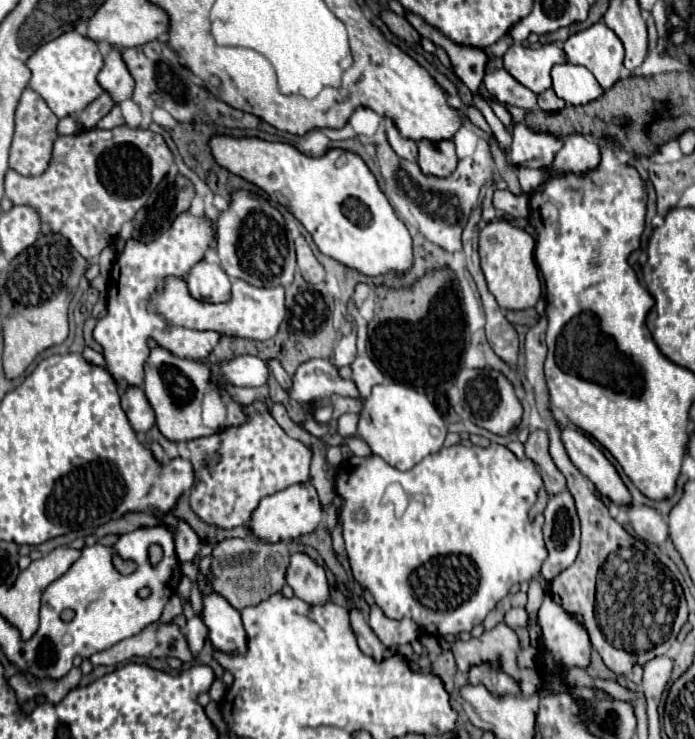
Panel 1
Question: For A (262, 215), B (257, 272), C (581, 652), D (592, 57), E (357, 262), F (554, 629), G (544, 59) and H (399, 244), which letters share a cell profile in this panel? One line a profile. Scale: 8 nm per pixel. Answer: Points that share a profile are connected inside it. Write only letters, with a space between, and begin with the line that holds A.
A B
C F
D
E H
G

